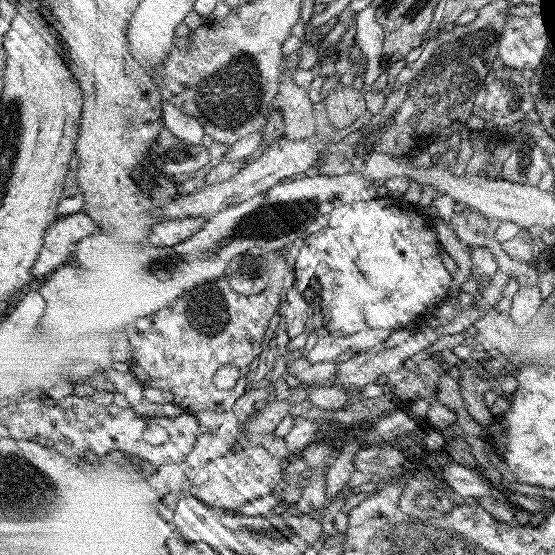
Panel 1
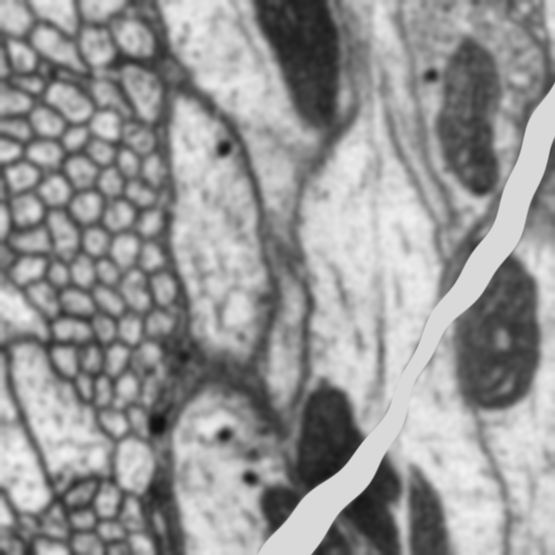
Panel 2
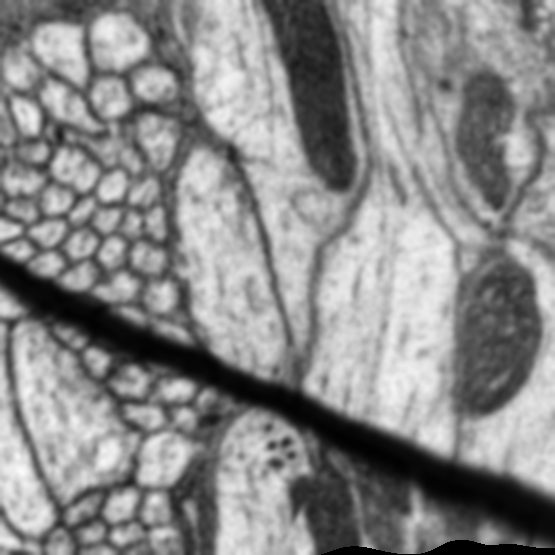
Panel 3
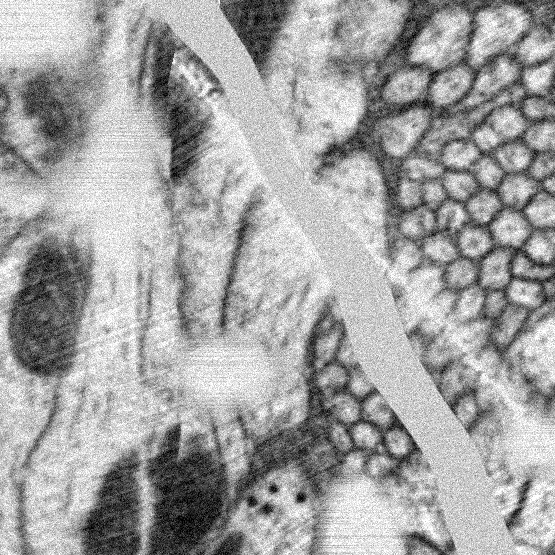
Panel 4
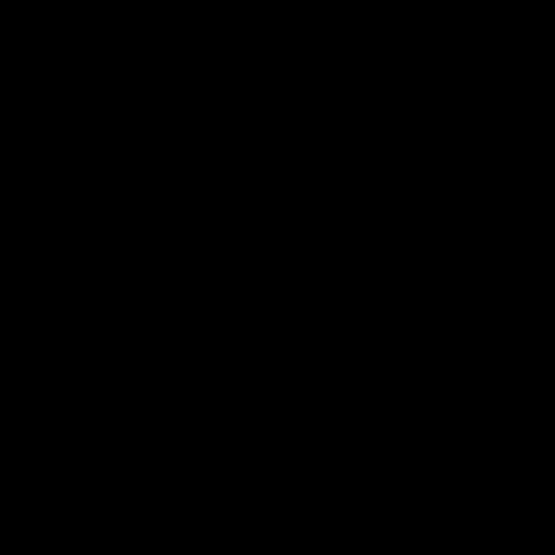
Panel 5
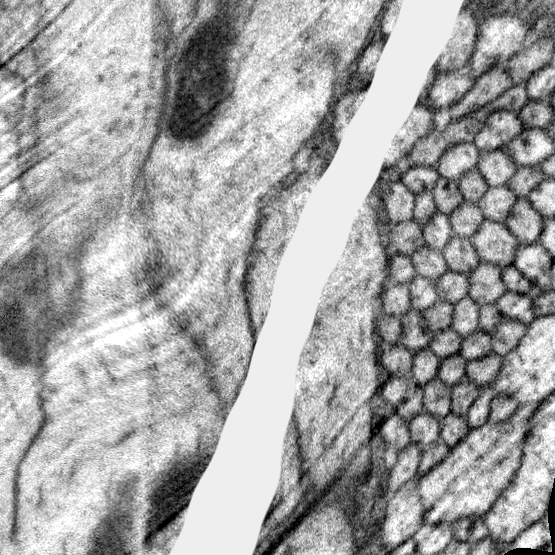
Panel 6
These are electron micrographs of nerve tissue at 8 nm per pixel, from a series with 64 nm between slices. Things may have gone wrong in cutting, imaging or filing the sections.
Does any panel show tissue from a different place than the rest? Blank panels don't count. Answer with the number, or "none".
1

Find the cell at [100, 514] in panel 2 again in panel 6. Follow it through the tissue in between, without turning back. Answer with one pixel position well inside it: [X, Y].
[429, 541]

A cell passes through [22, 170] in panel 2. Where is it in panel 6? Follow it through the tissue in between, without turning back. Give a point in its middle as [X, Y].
[524, 223]

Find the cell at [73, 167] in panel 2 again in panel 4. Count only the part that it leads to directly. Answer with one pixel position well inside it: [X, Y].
[481, 208]

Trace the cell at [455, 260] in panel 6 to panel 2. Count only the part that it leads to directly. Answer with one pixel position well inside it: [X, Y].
[88, 207]

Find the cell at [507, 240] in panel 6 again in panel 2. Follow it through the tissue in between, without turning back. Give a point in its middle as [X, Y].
[55, 191]

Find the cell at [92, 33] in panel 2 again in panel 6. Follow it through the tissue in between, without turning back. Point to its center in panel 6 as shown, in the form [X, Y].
[448, 87]

